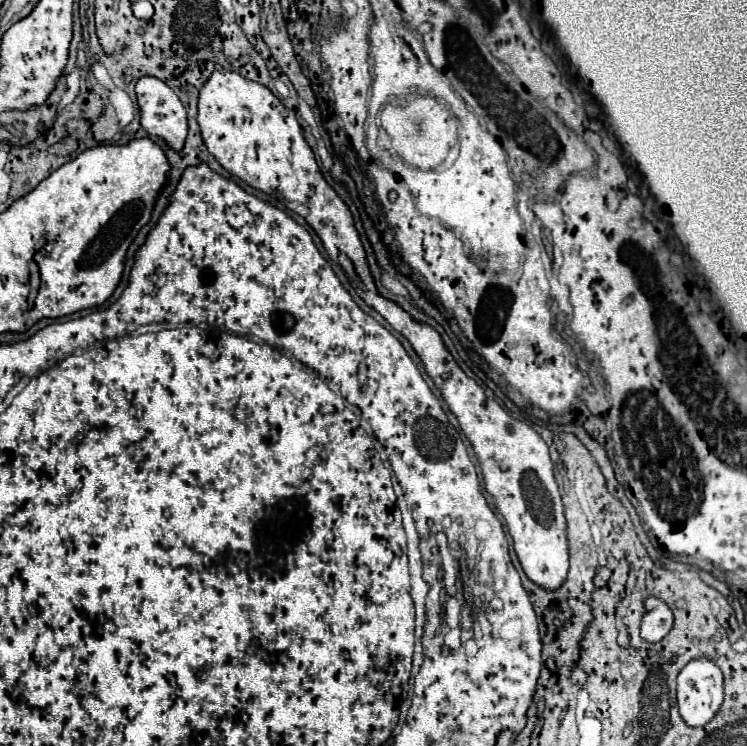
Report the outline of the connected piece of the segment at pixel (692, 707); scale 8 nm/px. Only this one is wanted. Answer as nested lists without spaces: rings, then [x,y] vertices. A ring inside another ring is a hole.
[[[706,658],[692,660],[678,674],[678,708],[688,726],[704,726],[718,712],[722,694],[722,672]]]

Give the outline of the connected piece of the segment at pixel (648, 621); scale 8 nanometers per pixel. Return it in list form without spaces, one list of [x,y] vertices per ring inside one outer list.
[[[648,598],[646,600],[646,610],[648,610],[648,614],[642,618],[640,636],[646,642],[658,642],[672,628],[672,622],[674,622],[672,610],[658,598]]]

